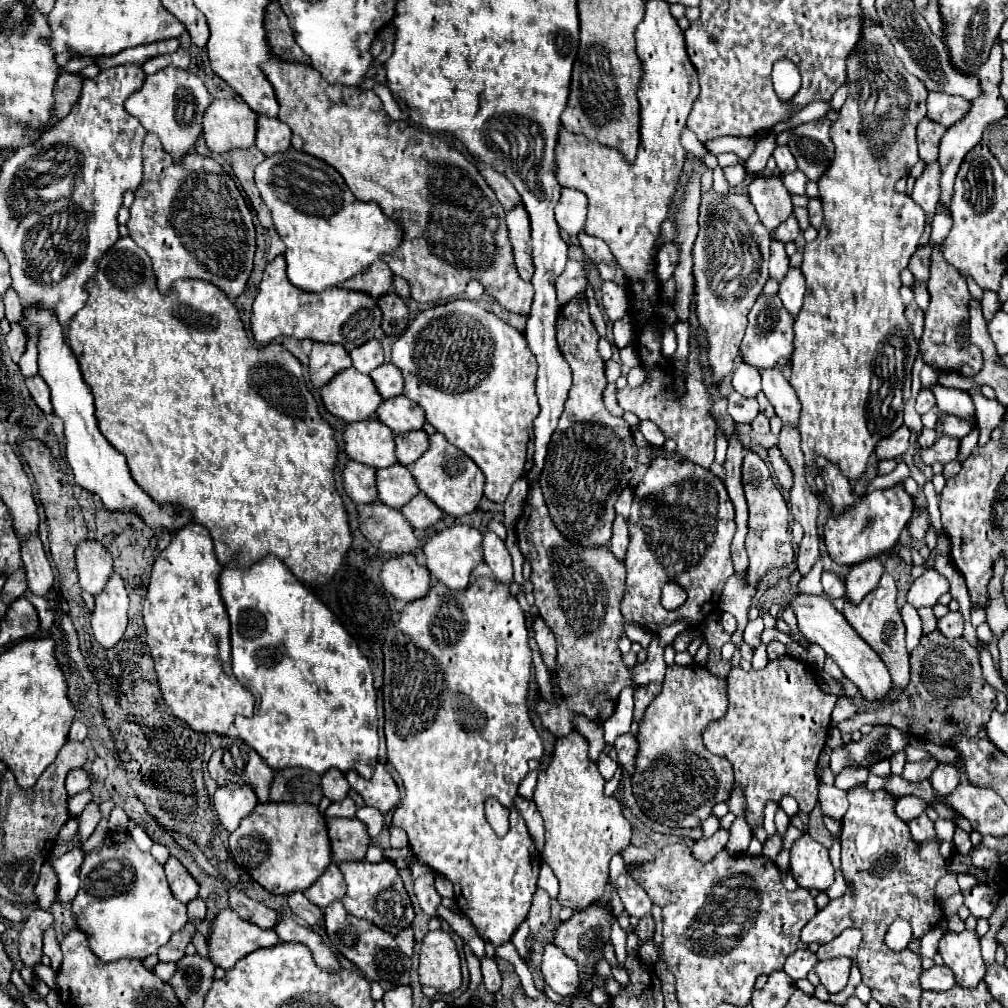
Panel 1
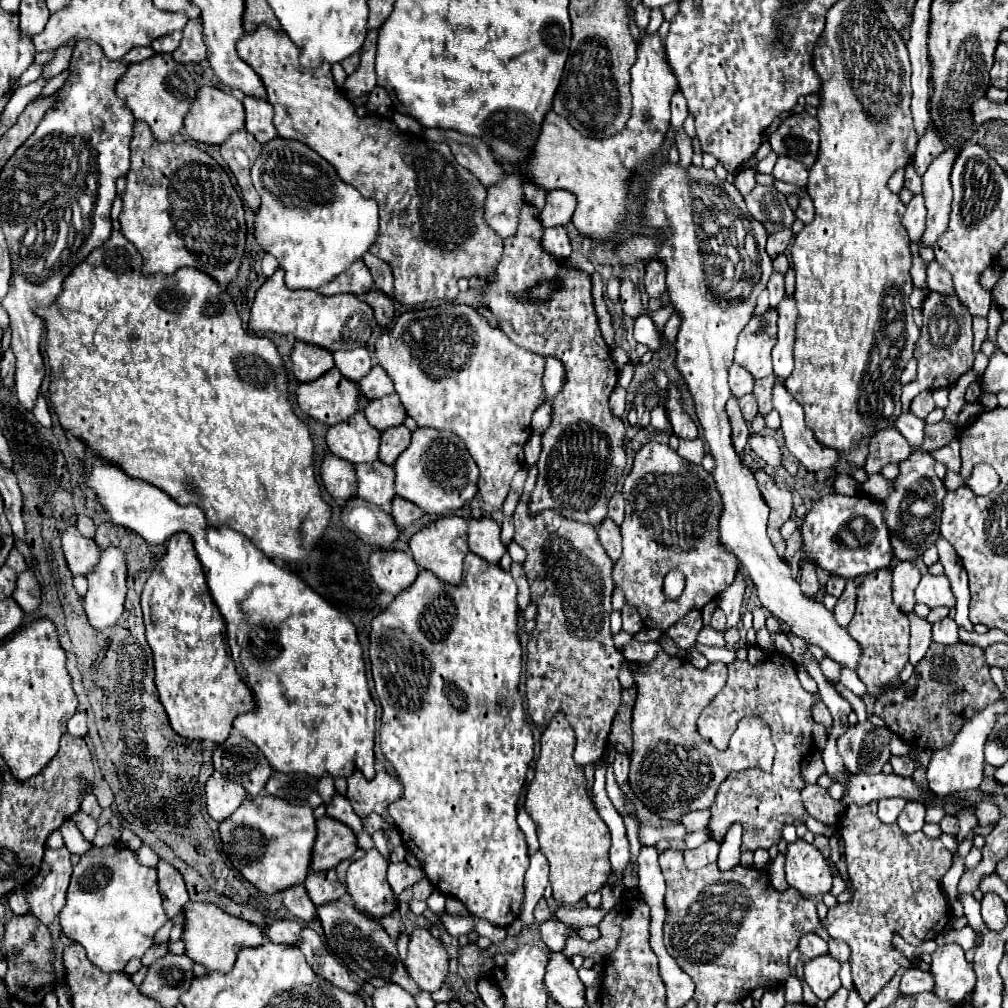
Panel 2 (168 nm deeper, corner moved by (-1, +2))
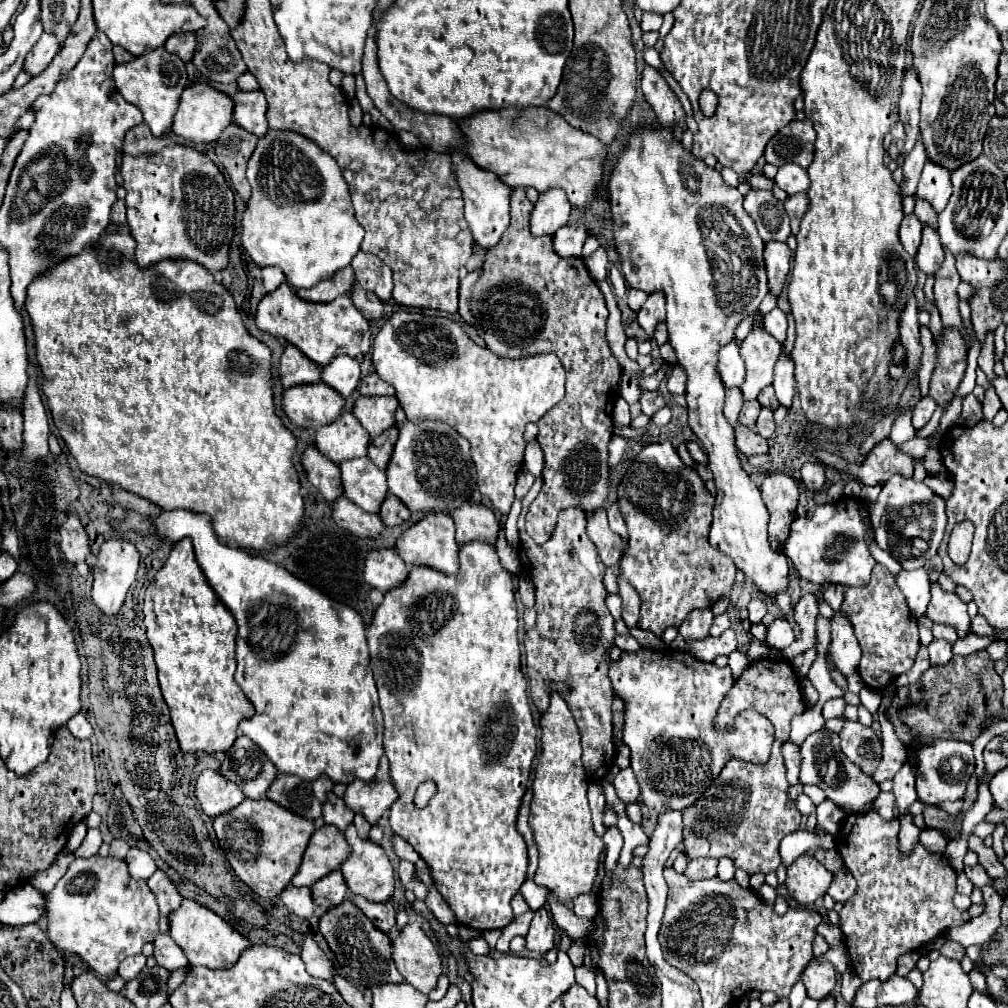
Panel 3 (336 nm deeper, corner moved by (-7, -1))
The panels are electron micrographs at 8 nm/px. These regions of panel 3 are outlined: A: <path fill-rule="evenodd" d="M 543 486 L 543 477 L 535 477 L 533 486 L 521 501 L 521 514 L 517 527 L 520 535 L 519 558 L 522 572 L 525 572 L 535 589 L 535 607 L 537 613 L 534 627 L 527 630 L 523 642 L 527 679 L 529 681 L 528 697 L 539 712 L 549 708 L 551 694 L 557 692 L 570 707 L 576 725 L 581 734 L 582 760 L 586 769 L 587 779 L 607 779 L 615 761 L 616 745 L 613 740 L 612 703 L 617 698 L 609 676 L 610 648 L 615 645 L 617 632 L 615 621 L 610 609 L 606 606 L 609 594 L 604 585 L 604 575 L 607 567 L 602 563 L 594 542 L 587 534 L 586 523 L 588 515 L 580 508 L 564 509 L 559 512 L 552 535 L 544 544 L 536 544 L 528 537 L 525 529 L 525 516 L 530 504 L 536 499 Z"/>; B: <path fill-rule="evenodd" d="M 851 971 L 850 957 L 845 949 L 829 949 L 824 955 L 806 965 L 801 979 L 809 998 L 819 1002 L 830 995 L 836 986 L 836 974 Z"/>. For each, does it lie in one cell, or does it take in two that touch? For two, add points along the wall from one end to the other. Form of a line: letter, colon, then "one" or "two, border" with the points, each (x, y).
A: one
B: two, border (811, 963), (817, 959), (829, 962), (835, 967), (837, 972)

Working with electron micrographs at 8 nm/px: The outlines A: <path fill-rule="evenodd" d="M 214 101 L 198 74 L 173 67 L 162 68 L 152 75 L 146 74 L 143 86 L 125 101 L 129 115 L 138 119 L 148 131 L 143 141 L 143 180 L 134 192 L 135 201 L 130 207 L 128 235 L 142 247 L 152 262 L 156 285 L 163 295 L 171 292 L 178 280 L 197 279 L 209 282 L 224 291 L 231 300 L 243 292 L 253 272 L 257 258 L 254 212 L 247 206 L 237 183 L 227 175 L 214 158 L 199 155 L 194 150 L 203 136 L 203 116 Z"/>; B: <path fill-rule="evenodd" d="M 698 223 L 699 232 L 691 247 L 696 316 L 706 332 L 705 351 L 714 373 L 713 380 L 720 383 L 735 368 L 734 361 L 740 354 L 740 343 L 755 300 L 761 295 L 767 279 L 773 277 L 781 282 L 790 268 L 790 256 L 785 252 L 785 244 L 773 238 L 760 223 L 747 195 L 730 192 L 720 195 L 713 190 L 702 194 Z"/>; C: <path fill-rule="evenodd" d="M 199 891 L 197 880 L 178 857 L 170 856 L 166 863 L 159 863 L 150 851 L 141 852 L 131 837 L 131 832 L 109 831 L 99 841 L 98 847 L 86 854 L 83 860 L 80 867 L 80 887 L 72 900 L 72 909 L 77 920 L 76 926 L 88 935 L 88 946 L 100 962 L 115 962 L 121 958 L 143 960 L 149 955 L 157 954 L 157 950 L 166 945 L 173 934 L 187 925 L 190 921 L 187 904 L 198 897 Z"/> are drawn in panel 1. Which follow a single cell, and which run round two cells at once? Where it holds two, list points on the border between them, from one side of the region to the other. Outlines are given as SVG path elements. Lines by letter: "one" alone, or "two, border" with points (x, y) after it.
A: two, border (148, 132), (150, 131), (156, 136), (162, 148), (175, 162), (178, 162), (193, 150)
B: two, border (772, 237), (769, 240), (769, 259), (767, 265), (770, 276)
C: two, border (164, 864), (163, 870), (170, 891), (186, 904)

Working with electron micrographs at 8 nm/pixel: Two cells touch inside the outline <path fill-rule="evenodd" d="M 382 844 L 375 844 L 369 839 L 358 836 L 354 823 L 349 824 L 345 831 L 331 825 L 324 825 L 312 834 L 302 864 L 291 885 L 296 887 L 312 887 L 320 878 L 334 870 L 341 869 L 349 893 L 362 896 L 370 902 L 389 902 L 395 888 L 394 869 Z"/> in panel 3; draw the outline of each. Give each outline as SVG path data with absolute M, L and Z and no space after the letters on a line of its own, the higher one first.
M354 823L349 824L344 831L346 840L351 847L350 857L341 864L341 872L344 876L349 893L362 896L370 902L389 902L393 897L395 888L394 869L388 856L384 853L382 844L375 844L369 839L361 839L358 836Z
M324 825L312 834L302 864L291 885L312 887L320 878L334 870L341 869L341 864L350 857L351 847L344 831L331 825Z

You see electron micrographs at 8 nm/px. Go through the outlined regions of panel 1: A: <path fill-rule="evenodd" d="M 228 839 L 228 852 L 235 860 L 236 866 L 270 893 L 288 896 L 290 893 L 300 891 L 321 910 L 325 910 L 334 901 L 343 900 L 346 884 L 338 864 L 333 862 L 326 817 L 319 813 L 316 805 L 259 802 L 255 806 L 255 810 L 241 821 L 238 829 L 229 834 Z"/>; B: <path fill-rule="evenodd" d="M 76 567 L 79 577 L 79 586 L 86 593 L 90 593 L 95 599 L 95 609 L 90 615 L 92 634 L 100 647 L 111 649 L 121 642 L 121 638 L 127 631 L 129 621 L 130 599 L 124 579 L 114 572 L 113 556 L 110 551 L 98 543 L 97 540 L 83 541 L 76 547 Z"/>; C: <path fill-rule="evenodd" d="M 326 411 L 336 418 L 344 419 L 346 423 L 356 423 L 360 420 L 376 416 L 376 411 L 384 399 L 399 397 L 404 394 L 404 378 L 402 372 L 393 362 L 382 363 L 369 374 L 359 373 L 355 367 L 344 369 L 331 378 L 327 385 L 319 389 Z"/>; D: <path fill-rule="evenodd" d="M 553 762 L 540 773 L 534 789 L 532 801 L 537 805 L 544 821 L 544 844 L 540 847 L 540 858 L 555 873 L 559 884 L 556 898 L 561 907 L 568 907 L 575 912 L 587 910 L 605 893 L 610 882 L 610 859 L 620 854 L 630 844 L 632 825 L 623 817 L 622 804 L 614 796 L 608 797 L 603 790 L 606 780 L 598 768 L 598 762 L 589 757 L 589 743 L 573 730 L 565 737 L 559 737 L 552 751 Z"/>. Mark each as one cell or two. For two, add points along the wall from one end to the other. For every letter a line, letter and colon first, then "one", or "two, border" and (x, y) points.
A: two, border (332, 861), (308, 887), (301, 891)
B: two, border (114, 572), (107, 580), (103, 590), (94, 597)
C: two, border (368, 374), (375, 389), (383, 399)
D: one

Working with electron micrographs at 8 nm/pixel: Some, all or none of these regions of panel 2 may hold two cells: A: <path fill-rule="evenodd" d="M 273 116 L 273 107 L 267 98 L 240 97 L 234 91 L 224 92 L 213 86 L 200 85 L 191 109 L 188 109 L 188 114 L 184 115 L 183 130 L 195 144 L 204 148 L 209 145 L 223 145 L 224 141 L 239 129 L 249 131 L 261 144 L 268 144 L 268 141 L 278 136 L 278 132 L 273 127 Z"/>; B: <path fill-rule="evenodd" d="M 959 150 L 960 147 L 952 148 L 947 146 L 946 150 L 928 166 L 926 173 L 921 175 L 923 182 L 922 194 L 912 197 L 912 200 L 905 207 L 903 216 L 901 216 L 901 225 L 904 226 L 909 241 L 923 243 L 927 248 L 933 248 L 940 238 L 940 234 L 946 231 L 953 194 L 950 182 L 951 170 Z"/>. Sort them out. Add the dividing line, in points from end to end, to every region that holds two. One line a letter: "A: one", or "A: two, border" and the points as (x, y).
A: two, border (241, 97), (244, 113), (243, 126), (245, 128)
B: two, border (922, 194), (926, 216), (919, 242)

